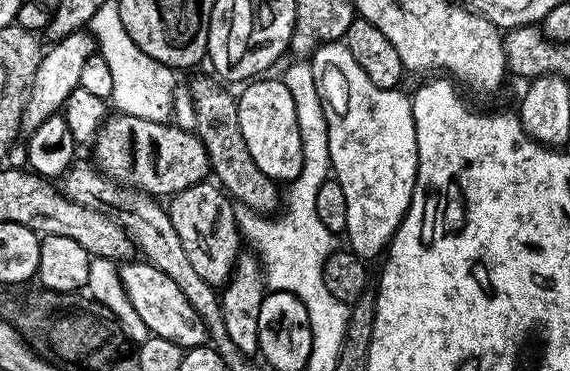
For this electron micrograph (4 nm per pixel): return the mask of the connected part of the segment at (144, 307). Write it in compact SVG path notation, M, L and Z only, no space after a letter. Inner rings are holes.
M127 260L118 267L119 278L123 282L123 298L135 309L140 323L148 326L150 333L157 338L173 340L178 346L190 348L201 346L208 341L207 329L201 316L185 298L185 292L165 272L146 260Z

